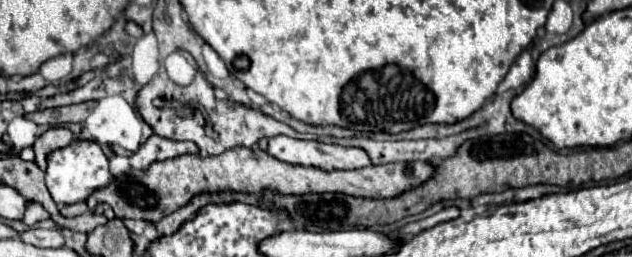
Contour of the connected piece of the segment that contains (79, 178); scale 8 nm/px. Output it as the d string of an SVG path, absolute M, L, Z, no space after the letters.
M75 140L71 146L59 148L53 154L49 154L49 164L45 174L47 174L45 182L47 182L49 194L57 204L85 202L95 190L101 190L111 182L107 156L103 154L97 142L87 142L87 140Z

